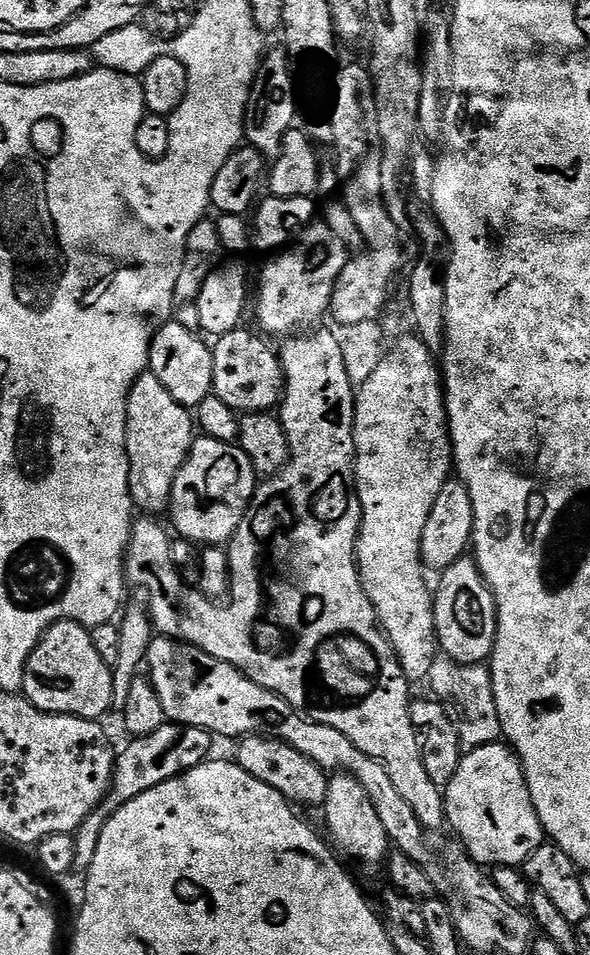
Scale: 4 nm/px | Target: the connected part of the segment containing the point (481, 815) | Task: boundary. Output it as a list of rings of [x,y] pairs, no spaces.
[[[497,742],[465,751],[460,757],[458,771],[454,773],[454,778],[450,778],[443,793],[447,827],[456,831],[453,832],[455,839],[464,845],[468,855],[481,866],[492,864],[515,868],[523,865],[530,854],[534,854],[534,850],[545,843],[544,827],[538,818],[538,810],[534,810],[534,802],[524,777],[524,767],[520,764],[519,756],[507,743]]]

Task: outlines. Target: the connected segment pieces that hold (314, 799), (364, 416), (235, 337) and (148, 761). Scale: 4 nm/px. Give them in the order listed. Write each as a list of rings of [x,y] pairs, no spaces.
[[[257,734],[245,736],[239,741],[236,748],[235,763],[242,766],[258,782],[266,782],[278,794],[285,796],[293,805],[316,804],[323,805],[326,794],[328,793],[329,773],[324,771],[318,762],[312,762],[302,750],[296,750],[284,740],[277,740],[271,734]]]
[[[409,334],[397,342],[396,346],[385,351],[381,362],[374,369],[374,374],[366,379],[364,384],[356,388],[356,410],[355,410],[355,454],[356,454],[356,495],[360,500],[360,508],[363,510],[363,521],[360,523],[359,541],[356,543],[356,559],[360,566],[360,581],[364,583],[366,594],[376,611],[376,619],[385,636],[391,642],[400,659],[400,665],[404,671],[405,678],[410,682],[427,681],[434,662],[438,659],[438,641],[436,639],[436,619],[434,618],[434,592],[424,581],[426,565],[420,559],[420,539],[422,530],[426,530],[426,518],[430,518],[430,510],[434,510],[434,502],[438,502],[438,494],[442,494],[442,486],[450,479],[454,472],[454,461],[452,458],[452,434],[448,428],[448,411],[444,405],[444,386],[442,383],[442,372],[428,360],[420,360],[420,352],[425,351],[425,346],[419,336]]]
[[[241,326],[230,334],[215,337],[211,345],[214,362],[212,395],[222,398],[222,402],[237,414],[267,412],[275,409],[284,395],[284,368],[279,355],[267,344],[269,341],[263,335],[247,332],[246,328]]]
[[[171,722],[158,726],[158,730],[154,730],[154,734],[129,739],[127,741],[129,744],[124,749],[119,749],[116,757],[116,765],[112,775],[112,789],[109,790],[108,797],[84,819],[82,826],[77,828],[74,833],[76,845],[74,846],[73,869],[76,872],[80,871],[80,874],[87,873],[90,862],[94,862],[94,853],[98,850],[98,838],[102,838],[102,830],[106,826],[106,822],[119,808],[126,806],[126,802],[138,798],[138,794],[146,794],[146,790],[154,790],[154,786],[162,786],[162,782],[186,774],[186,770],[194,770],[194,766],[204,763],[213,755],[212,740],[214,741],[213,733],[207,732],[204,728]]]

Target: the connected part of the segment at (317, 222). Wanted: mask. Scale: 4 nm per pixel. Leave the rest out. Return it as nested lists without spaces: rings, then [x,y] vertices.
[[[269,195],[261,199],[255,209],[255,239],[262,247],[272,251],[272,257],[265,262],[264,269],[260,272],[260,324],[269,337],[291,338],[305,330],[315,329],[319,325],[316,323],[324,315],[329,315],[333,307],[335,284],[350,261],[349,248],[330,230],[330,226],[318,211],[318,206],[316,210],[316,202],[312,198],[278,198]]]

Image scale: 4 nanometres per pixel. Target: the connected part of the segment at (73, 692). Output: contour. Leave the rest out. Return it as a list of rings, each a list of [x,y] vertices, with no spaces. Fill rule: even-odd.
[[[63,620],[50,626],[26,662],[22,695],[38,710],[54,712],[57,716],[77,716],[99,721],[104,718],[100,716],[106,715],[110,710],[113,711],[112,670],[109,664],[102,662],[98,650],[94,650],[91,631],[73,620]]]

